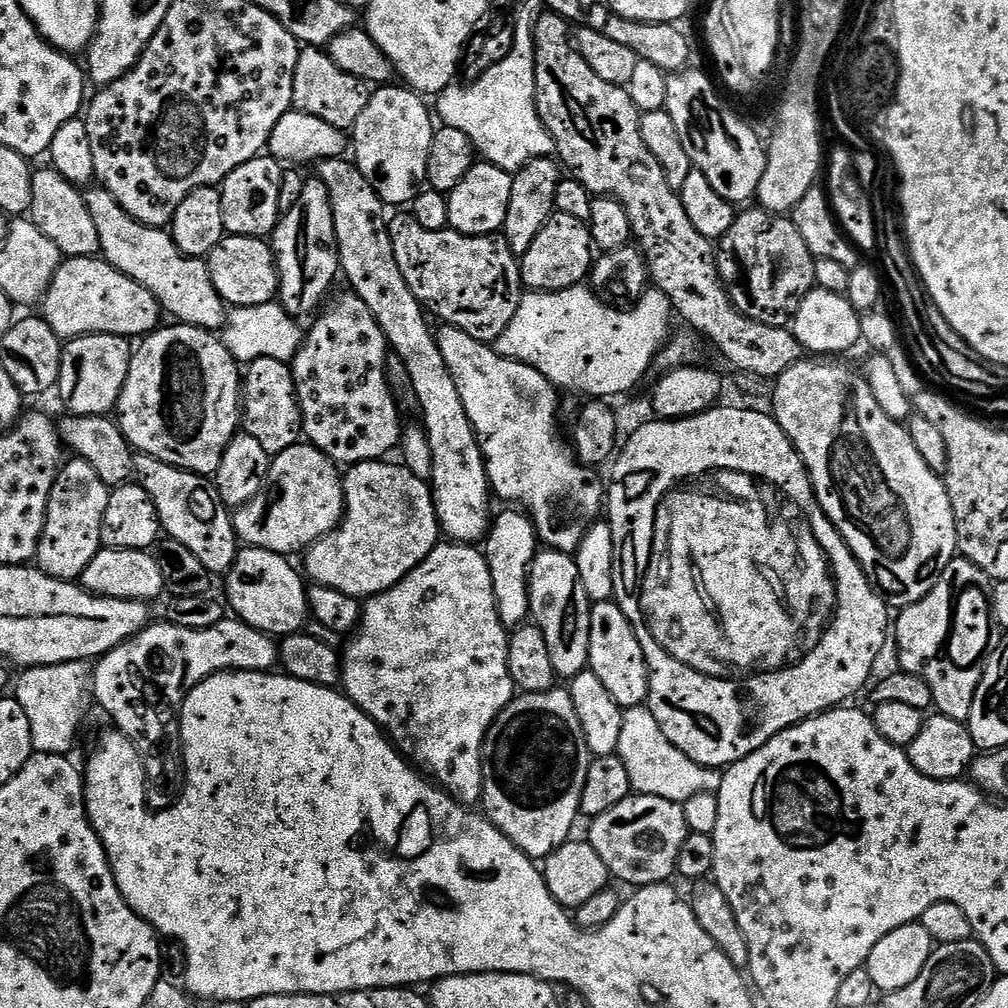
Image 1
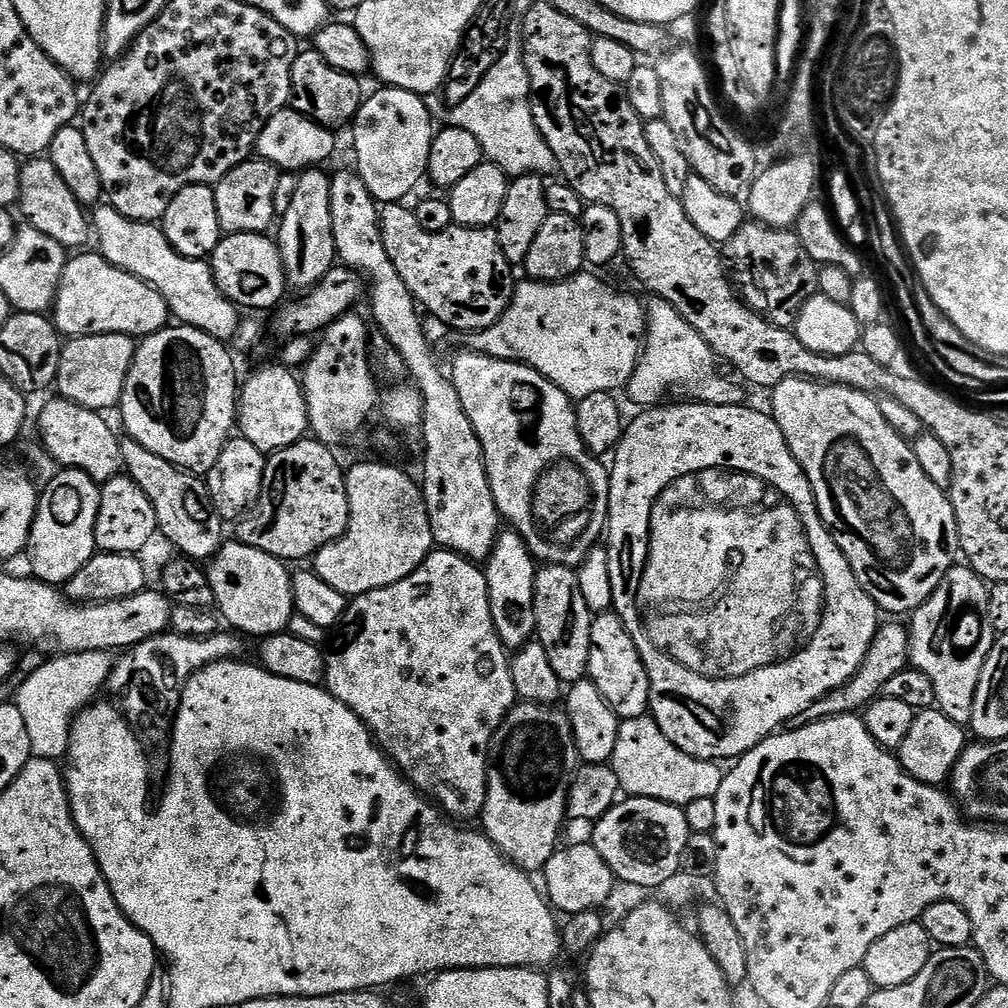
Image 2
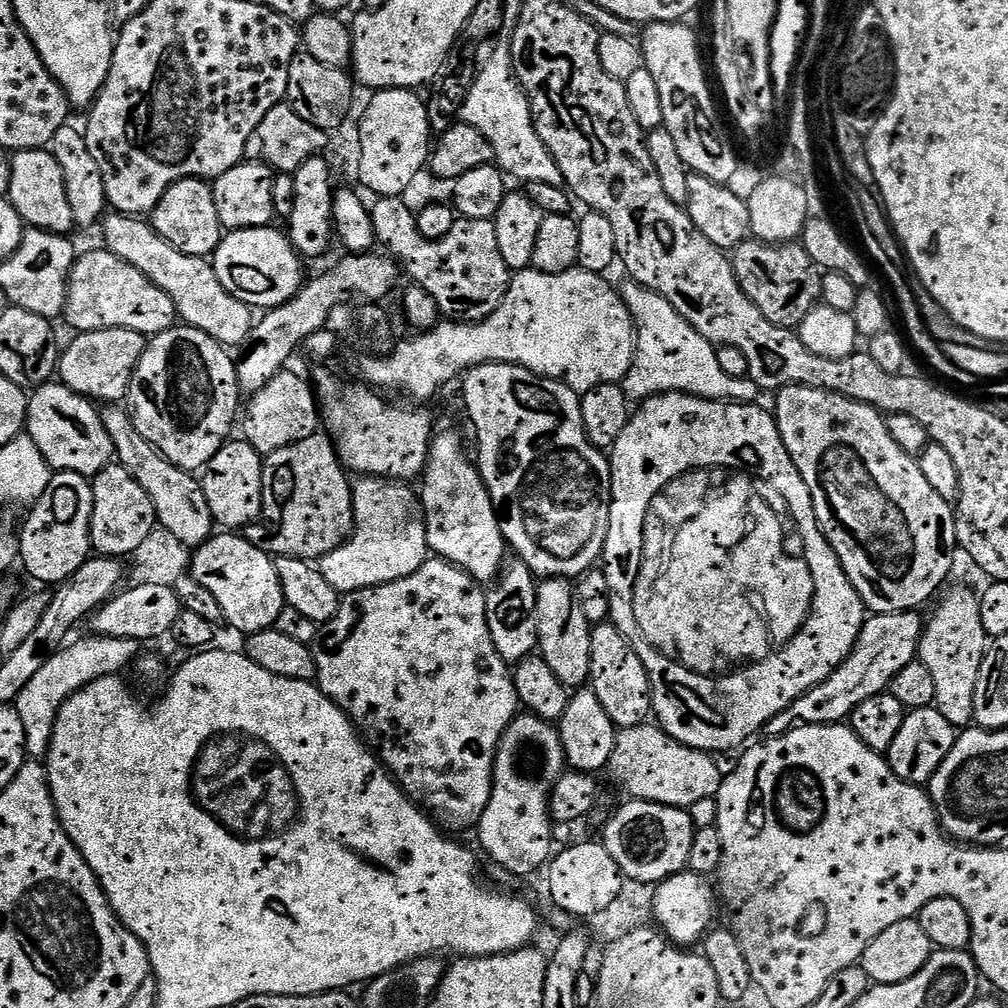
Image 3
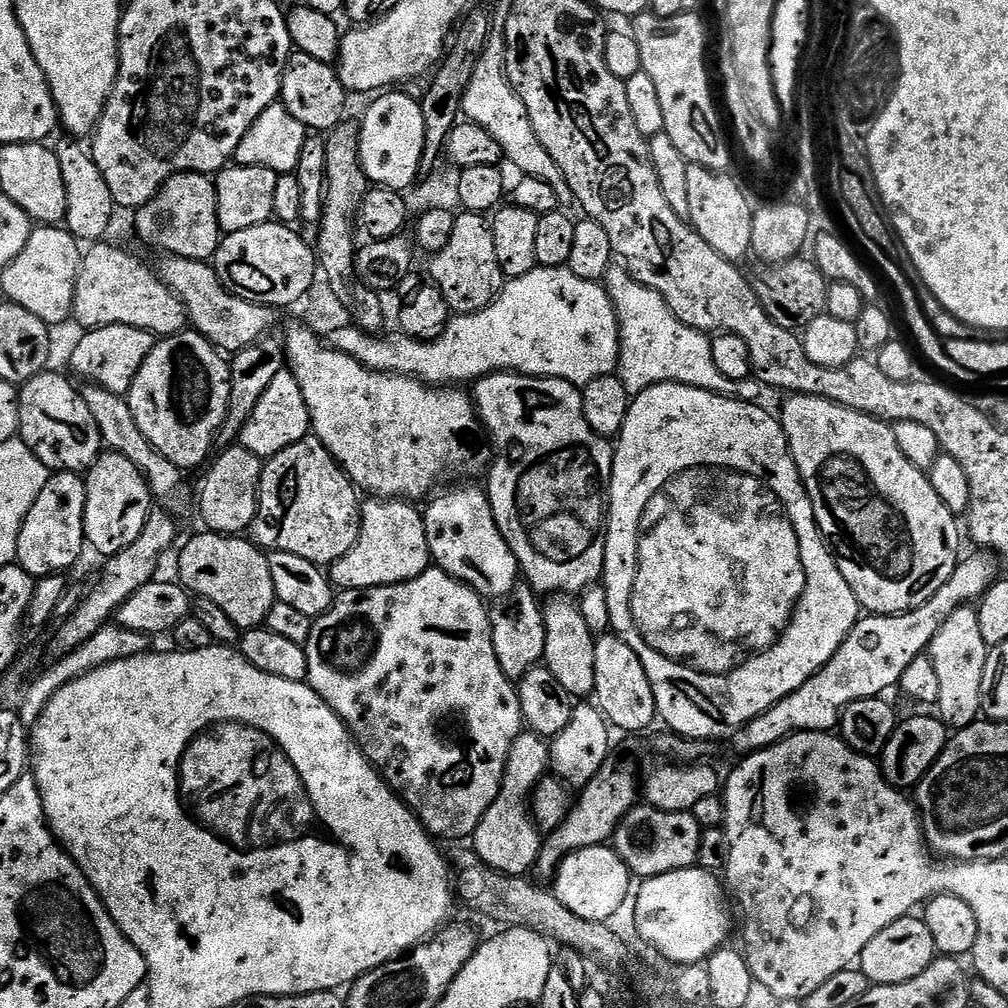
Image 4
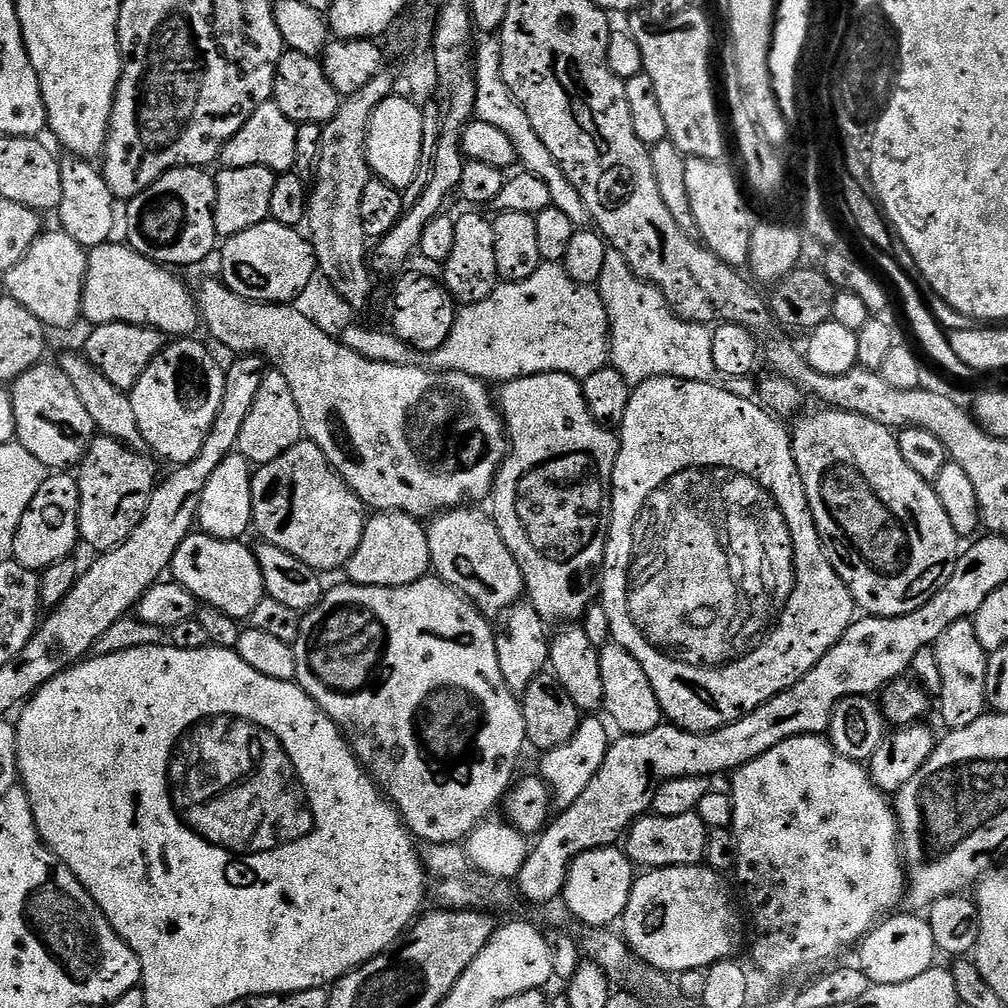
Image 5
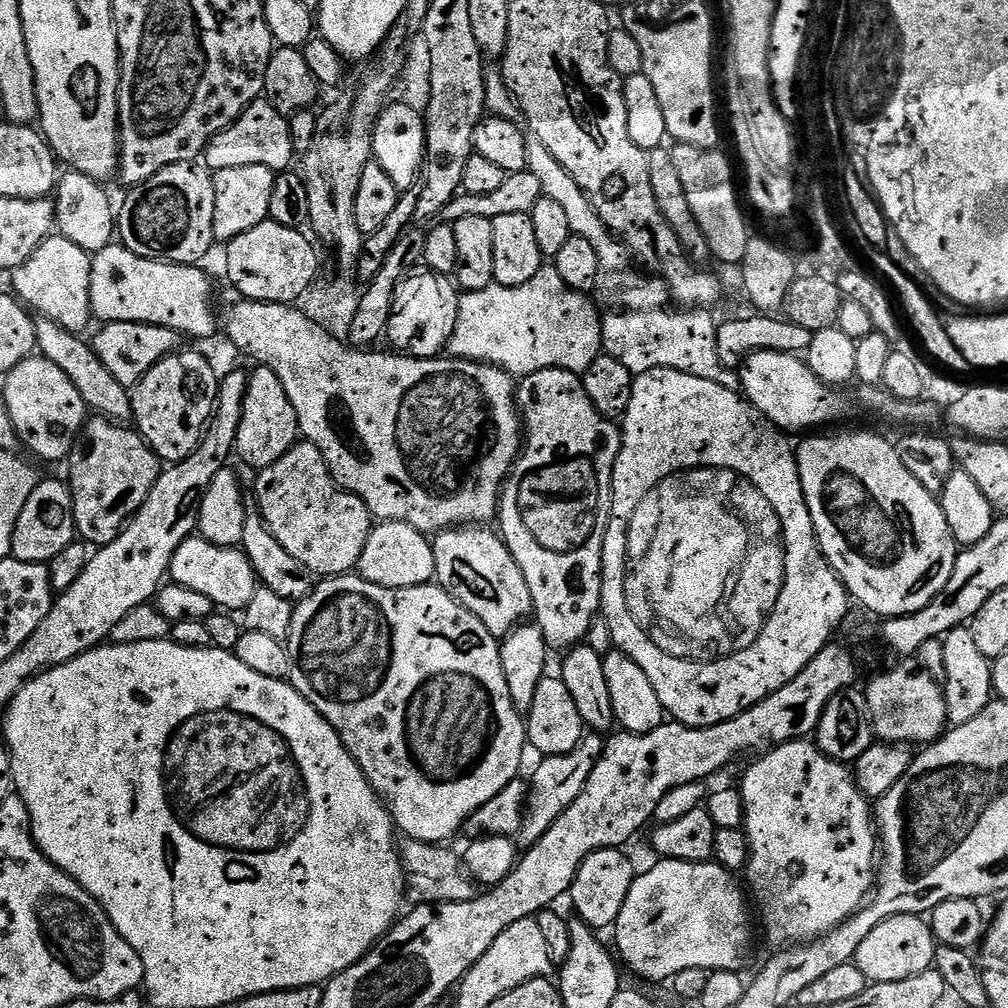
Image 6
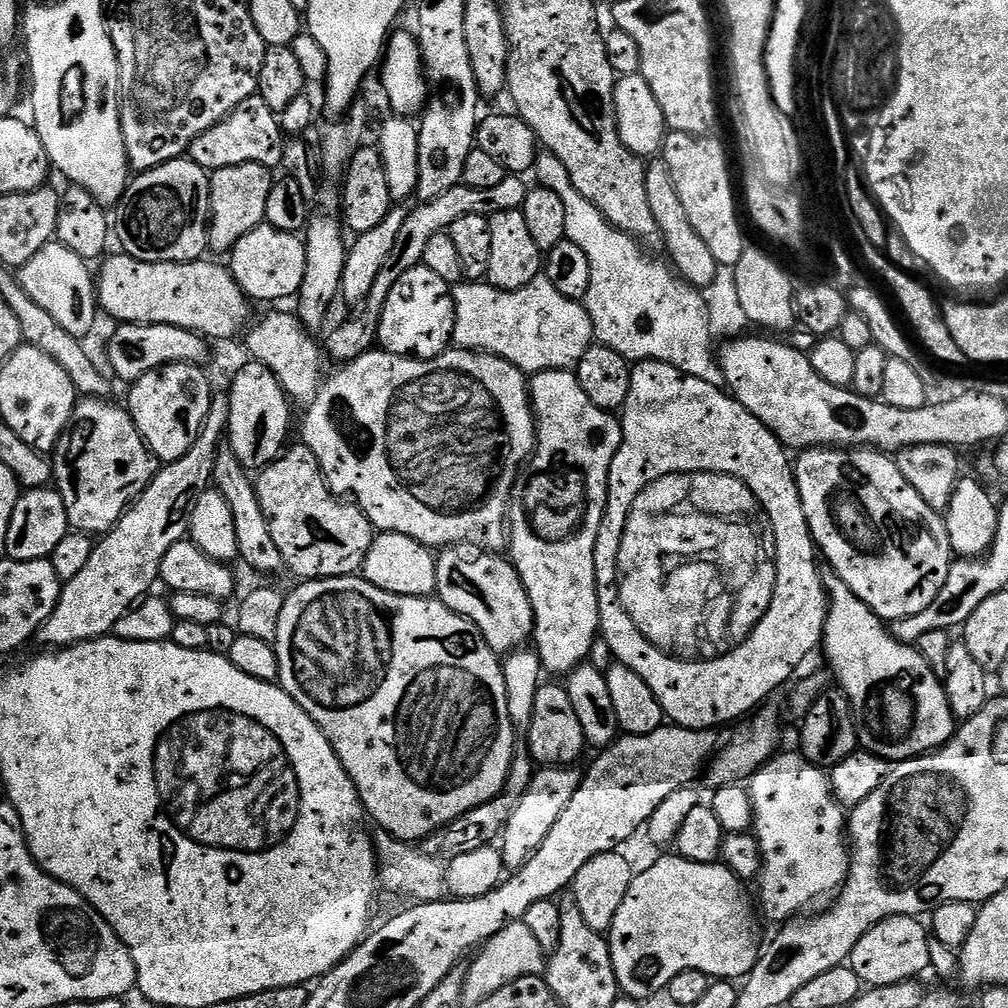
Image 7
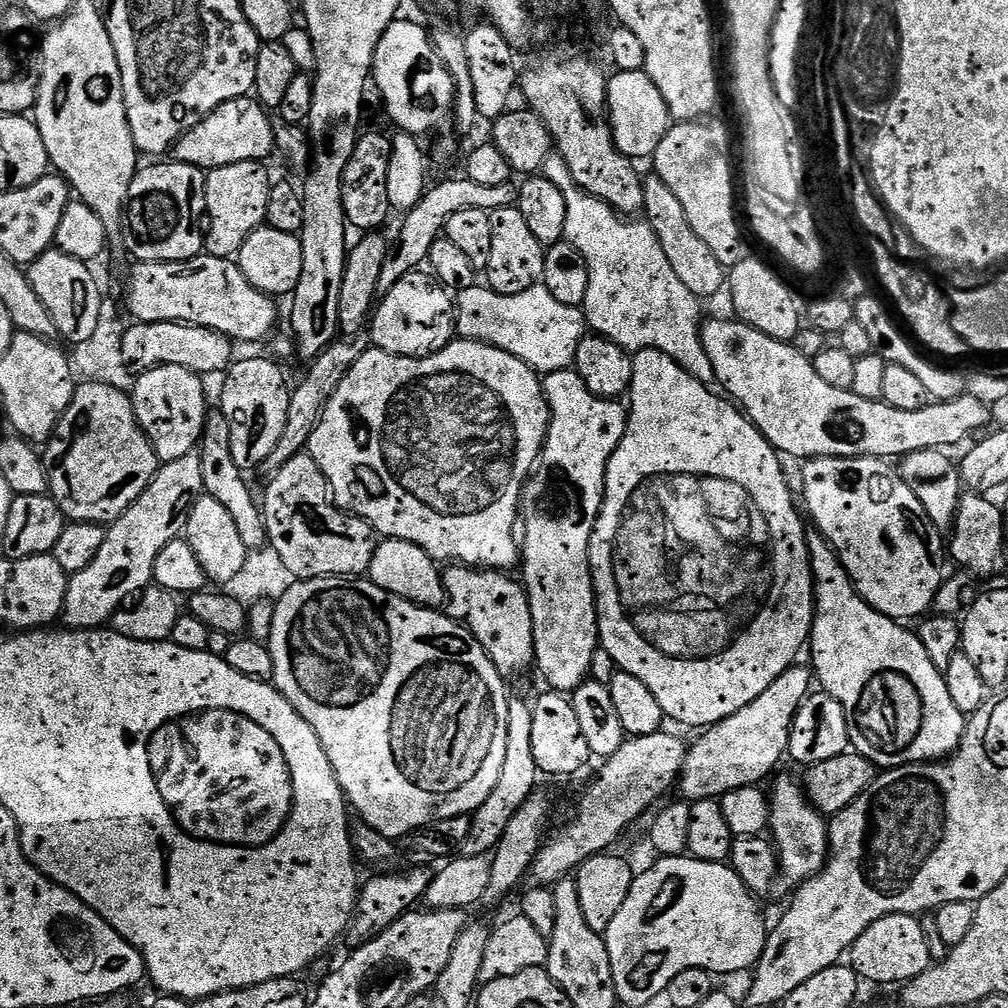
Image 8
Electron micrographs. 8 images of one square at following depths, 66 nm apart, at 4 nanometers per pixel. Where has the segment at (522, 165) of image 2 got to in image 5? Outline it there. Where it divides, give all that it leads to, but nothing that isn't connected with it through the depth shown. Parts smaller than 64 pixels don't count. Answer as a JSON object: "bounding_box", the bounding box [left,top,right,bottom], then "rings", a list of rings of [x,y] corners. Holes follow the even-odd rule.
{"bounding_box":[474,55,590,226],"rings":[[[477,55],[474,60],[474,71],[476,73],[475,119],[488,122],[490,126],[498,126],[498,130],[502,130],[502,134],[506,134],[506,138],[510,138],[510,142],[514,142],[514,150],[519,163],[527,171],[542,178],[542,182],[546,182],[546,187],[550,189],[553,208],[562,210],[562,214],[566,214],[566,218],[570,218],[570,222],[574,222],[577,226],[587,225],[584,223],[589,223],[590,217],[578,190],[568,181],[566,174],[560,168],[560,163],[553,158],[550,150],[546,150],[546,146],[542,146],[542,138],[538,138],[538,134],[534,134],[534,126],[530,126],[530,118],[526,114],[526,110],[517,102],[514,94],[510,94],[510,90],[502,78],[500,55]]]}

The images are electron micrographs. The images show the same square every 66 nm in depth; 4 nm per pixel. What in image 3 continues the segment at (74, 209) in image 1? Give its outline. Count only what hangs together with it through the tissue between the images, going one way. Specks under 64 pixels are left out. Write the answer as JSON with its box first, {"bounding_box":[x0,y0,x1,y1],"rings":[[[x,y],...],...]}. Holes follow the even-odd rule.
{"bounding_box":[6,148,74,234],"rings":[[[31,148],[11,157],[10,186],[6,199],[12,203],[14,210],[18,210],[28,228],[61,234],[73,231],[74,214],[70,210],[70,202],[66,202],[66,182],[62,178],[62,166],[58,166],[51,151]]]}

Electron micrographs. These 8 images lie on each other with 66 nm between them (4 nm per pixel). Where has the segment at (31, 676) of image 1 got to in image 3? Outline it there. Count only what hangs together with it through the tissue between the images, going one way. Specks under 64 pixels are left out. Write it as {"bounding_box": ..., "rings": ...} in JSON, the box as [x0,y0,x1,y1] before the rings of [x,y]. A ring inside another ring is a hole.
{"bounding_box":[14,634,142,757],"rings":[[[88,634],[85,640],[74,640],[67,646],[61,647],[59,652],[48,659],[46,666],[42,666],[42,670],[38,670],[38,674],[34,674],[34,678],[30,678],[26,686],[22,686],[22,694],[18,694],[14,702],[18,718],[22,718],[22,730],[26,734],[24,750],[29,757],[47,757],[54,722],[58,718],[61,706],[74,693],[90,686],[90,682],[98,678],[123,673],[123,668],[127,664],[135,665],[141,655],[142,644],[139,640],[110,638],[95,634]]]}

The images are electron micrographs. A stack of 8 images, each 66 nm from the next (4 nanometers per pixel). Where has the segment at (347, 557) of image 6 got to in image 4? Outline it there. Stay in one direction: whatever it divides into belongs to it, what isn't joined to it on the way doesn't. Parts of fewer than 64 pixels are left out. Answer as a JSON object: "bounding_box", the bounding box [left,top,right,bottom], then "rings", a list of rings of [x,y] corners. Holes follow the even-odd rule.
{"bounding_box":[250,434,361,566],"rings":[[[309,434],[294,442],[294,446],[286,446],[286,450],[263,465],[260,495],[256,497],[256,517],[250,529],[250,539],[261,550],[298,554],[298,558],[306,558],[306,562],[311,564],[331,566],[350,554],[354,542],[358,542],[361,503],[352,479],[340,469],[330,450],[326,450],[316,435]]]}

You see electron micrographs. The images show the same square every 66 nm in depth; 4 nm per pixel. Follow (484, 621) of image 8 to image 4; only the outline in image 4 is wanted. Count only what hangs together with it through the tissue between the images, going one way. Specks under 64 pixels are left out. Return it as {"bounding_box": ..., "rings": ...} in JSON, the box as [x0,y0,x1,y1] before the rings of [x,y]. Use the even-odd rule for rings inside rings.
{"bounding_box":[423,482,521,601],"rings":[[[460,482],[445,487],[448,488],[445,492],[437,491],[427,501],[429,504],[423,505],[428,554],[435,567],[470,586],[481,598],[494,601],[516,587],[521,570],[506,538],[498,530],[498,522],[494,522],[487,491],[472,484],[475,483]]]}

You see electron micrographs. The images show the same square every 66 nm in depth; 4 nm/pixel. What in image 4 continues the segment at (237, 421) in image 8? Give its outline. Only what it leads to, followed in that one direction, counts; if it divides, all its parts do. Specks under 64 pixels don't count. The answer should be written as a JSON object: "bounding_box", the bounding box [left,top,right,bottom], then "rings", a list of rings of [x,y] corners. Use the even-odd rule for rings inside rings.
{"bounding_box":[238,370,312,462],"rings":[[[282,370],[270,378],[270,386],[266,386],[266,394],[258,398],[258,406],[250,414],[248,421],[242,426],[238,437],[239,447],[250,450],[250,454],[267,462],[277,456],[286,446],[294,446],[302,437],[309,435],[312,419],[306,410],[306,402],[302,398],[302,390],[298,386],[298,378],[290,371]]]}

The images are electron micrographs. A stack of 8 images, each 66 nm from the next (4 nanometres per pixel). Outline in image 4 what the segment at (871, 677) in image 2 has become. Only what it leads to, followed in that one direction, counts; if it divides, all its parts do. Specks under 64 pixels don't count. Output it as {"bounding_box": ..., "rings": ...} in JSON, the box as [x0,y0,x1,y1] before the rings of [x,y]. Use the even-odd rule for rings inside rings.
{"bounding_box":[730,550,998,754],"rings":[[[987,550],[973,551],[973,556],[965,555],[959,561],[954,574],[922,606],[909,612],[899,612],[896,616],[865,615],[856,621],[854,630],[838,646],[838,654],[822,666],[794,694],[786,694],[770,710],[758,714],[745,728],[740,728],[731,737],[730,744],[740,754],[760,752],[764,748],[774,746],[785,736],[798,732],[832,732],[840,723],[840,713],[850,702],[858,702],[875,696],[883,697],[887,688],[895,689],[899,685],[906,666],[914,662],[914,658],[925,655],[934,634],[961,606],[971,605],[998,579],[998,561],[993,553]]]}

